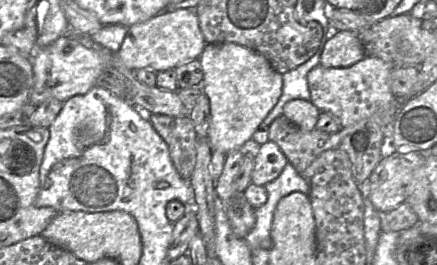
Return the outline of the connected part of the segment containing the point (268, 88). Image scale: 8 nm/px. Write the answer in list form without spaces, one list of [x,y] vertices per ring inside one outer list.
[[[232,42],[206,44],[198,60],[203,71],[201,91],[208,97],[210,105],[208,141],[212,151],[227,154],[234,149],[250,147],[254,132],[281,96],[282,74],[260,53]]]

